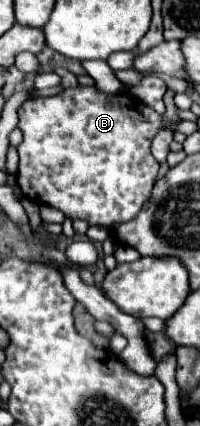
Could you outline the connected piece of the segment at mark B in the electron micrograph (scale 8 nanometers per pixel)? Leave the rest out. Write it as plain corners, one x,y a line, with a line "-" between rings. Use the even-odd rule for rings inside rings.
77,85
65,89
53,97
35,97
19,107
17,127
23,133
23,143
17,147
19,153
19,173
17,185
23,195
35,203
53,205
65,213
69,219
83,219
89,225
109,227
113,223
129,221
139,213
141,205
151,195
153,183
157,179
159,163
153,159
149,145
157,131
171,129
181,121
179,107
173,101
175,91
165,93
165,113
157,113
149,105
137,101
131,93
105,93
95,85

